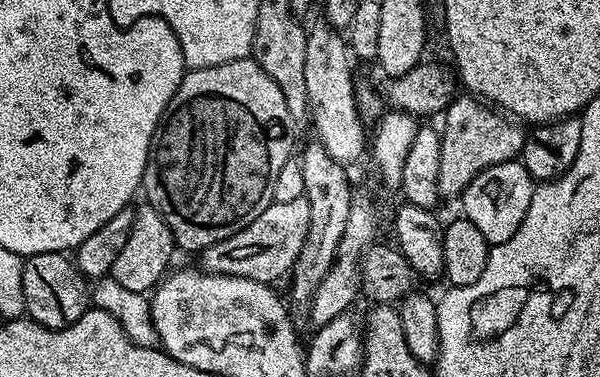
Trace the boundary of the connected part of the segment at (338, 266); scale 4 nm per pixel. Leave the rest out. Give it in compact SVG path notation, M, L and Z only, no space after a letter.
M358 190L351 203L351 213L347 213L347 226L343 229L343 237L339 241L337 258L334 259L333 267L327 273L327 277L323 277L319 289L315 291L315 297L307 308L307 314L314 328L326 326L329 321L346 314L350 310L349 306L356 301L357 295L359 299L362 294L361 260L378 239L377 207L367 192Z

